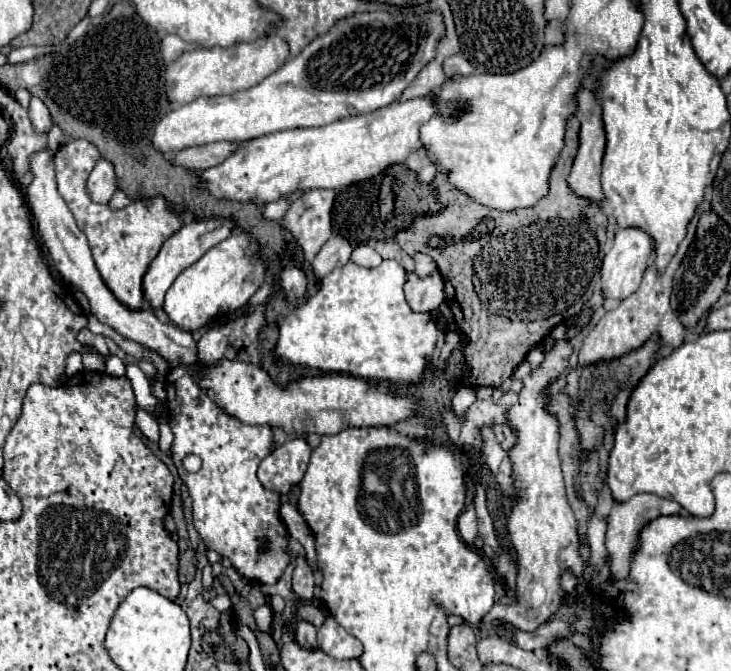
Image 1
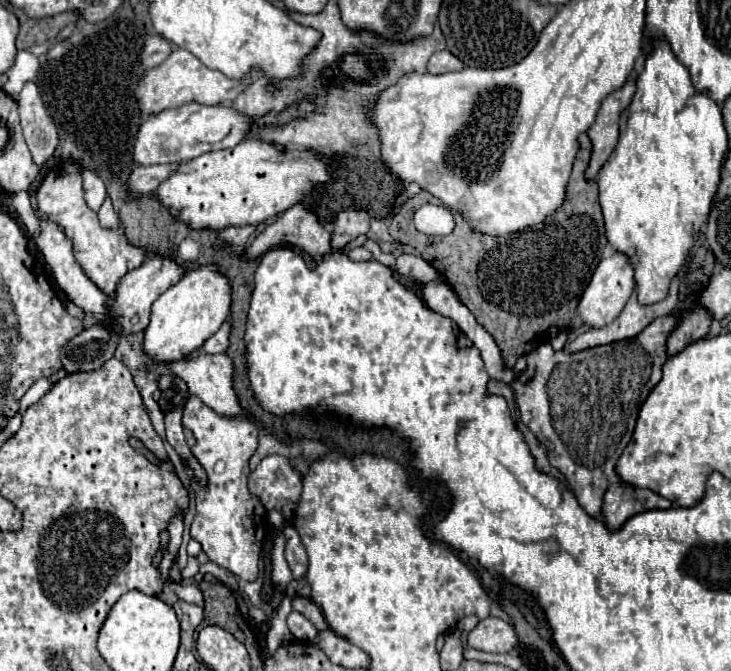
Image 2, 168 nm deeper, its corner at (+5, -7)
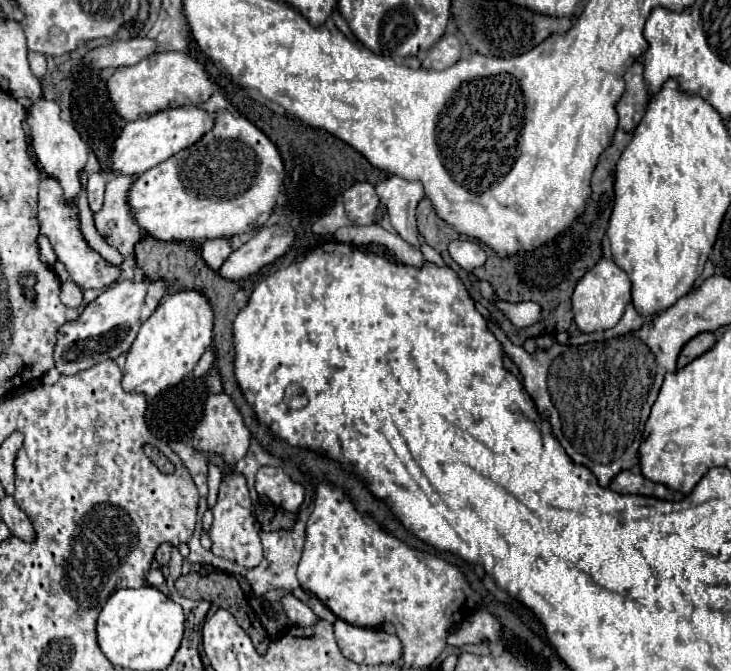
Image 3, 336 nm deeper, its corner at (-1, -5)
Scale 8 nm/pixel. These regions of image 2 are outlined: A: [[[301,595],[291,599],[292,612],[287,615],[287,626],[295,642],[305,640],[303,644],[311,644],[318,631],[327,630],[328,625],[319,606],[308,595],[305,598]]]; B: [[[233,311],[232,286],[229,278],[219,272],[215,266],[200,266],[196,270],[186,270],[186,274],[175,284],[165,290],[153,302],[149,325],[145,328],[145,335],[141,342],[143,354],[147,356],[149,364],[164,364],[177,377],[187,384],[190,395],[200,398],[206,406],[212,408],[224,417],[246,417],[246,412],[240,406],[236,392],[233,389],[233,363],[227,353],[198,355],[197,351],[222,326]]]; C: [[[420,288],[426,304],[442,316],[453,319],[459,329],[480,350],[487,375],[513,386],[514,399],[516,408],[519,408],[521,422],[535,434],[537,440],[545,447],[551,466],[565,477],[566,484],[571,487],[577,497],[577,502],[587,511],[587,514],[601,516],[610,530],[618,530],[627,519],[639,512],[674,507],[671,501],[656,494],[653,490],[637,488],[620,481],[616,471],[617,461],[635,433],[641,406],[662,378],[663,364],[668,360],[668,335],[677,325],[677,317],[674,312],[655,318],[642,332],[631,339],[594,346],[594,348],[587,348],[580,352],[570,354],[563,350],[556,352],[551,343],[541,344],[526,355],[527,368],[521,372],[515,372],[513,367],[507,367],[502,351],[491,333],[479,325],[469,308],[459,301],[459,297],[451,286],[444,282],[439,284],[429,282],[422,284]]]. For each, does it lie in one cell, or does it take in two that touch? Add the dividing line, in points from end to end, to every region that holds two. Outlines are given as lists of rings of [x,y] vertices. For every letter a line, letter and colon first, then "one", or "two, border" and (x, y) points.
A: two, border (292, 610), (294, 609), (302, 613), (317, 631)
B: two, border (196, 354), (192, 353), (187, 357), (170, 361), (166, 365)
C: two, border (619, 481), (615, 481), (604, 492), (600, 507), (601, 515)

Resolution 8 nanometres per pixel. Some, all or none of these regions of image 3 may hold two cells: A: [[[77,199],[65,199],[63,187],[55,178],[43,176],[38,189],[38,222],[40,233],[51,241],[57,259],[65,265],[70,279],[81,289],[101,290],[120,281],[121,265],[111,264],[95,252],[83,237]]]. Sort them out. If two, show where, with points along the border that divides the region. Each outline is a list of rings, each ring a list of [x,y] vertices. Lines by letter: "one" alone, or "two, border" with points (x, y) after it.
A: one

